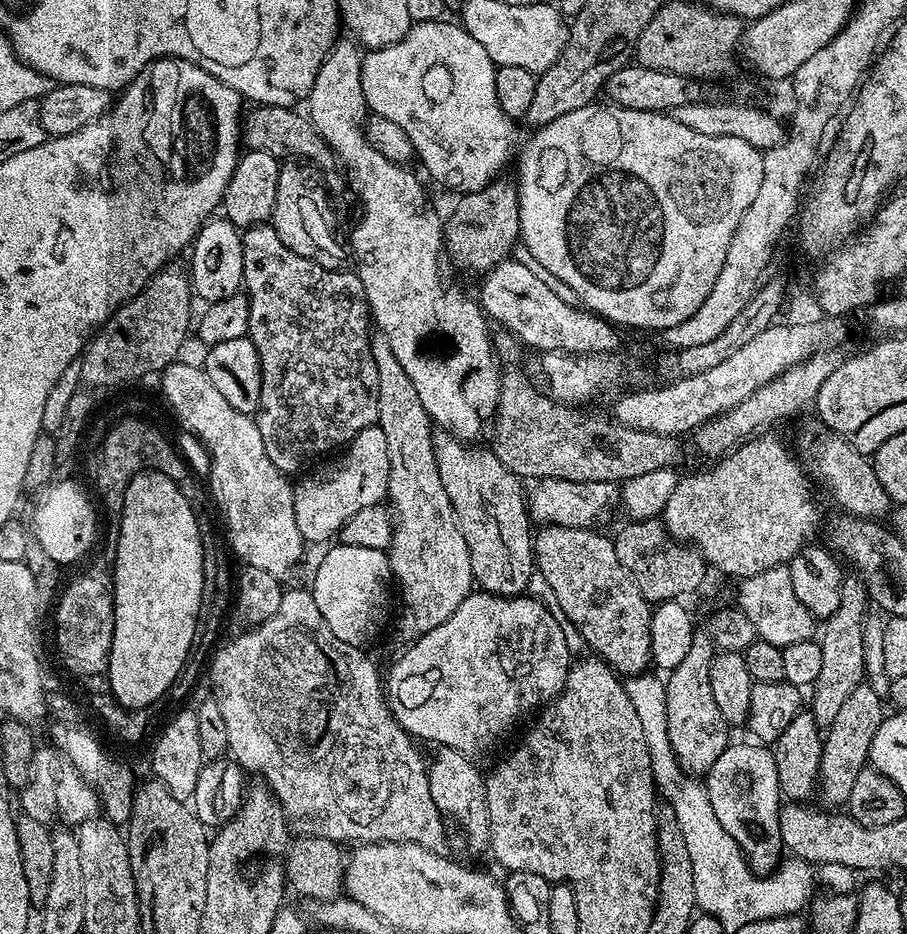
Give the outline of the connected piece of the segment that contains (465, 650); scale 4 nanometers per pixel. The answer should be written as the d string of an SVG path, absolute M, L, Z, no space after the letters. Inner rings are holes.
M474 590L442 626L434 626L434 630L405 648L408 649L393 662L388 676L386 672L388 711L417 741L429 740L432 746L453 748L473 758L490 751L531 708L551 704L564 688L566 674L574 663L564 624L553 609L532 594L495 596L492 592Z

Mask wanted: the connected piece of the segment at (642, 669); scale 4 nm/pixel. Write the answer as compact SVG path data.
M557 524L543 525L543 527L541 527L539 531L535 533L534 536L534 568L535 571L538 573L539 579L544 580L546 582L546 586L550 590L554 590L554 598L556 599L556 608L558 609L559 615L563 617L563 619L567 621L567 623L572 624L577 630L580 631L581 641L583 641L585 645L589 644L589 646L592 647L594 651L596 651L593 653L595 653L595 655L599 657L599 659L603 660L605 664L610 665L613 672L619 674L621 677L631 678L633 676L639 676L649 671L648 663L652 664L654 660L651 652L651 618L652 618L652 612L654 608L653 605L646 598L642 598L642 594L638 590L638 586L634 586L634 578L630 578L630 574L626 574L626 569L622 566L622 562L618 562L618 550L616 549L615 539L613 539L611 535L603 536L602 533L596 531L600 531L600 530L593 530L592 528L571 528L570 526L558 526Z

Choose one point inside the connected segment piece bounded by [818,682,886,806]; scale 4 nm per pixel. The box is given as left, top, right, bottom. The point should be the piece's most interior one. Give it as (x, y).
(847, 741)

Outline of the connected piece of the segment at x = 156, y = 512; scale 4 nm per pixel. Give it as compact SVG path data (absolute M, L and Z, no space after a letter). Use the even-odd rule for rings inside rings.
M145 470L137 473L126 486L124 505L122 506L122 518L120 519L120 533L118 534L118 550L116 551L116 562L112 574L112 597L114 598L114 638L112 639L112 652L108 655L108 676L107 687L111 696L117 703L127 709L151 709L152 703L164 696L171 683L178 678L179 672L183 669L187 658L187 651L190 650L191 639L194 638L196 629L196 615L199 610L199 602L202 600L202 586L204 580L204 543L200 537L200 520L192 509L192 504L180 493L181 485L176 483L166 474Z

